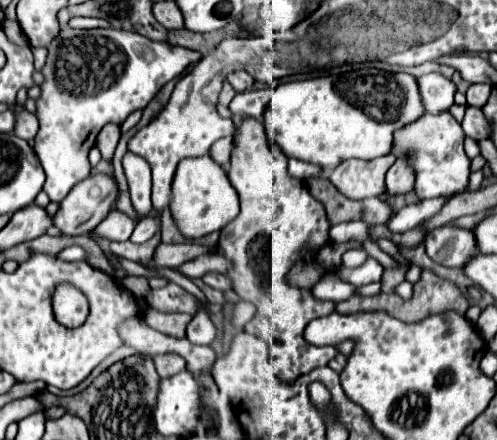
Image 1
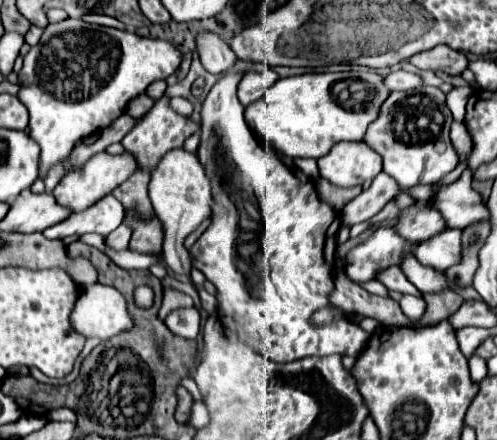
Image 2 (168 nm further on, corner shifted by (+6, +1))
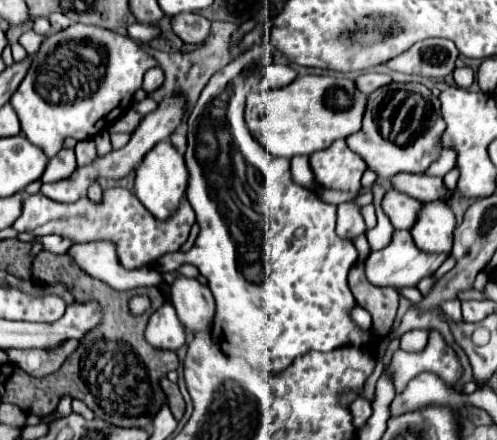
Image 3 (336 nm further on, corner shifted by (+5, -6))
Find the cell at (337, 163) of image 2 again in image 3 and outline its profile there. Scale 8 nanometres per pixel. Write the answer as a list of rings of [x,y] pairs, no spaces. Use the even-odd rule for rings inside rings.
[[[335,141],[327,151],[317,151],[309,157],[309,163],[323,187],[341,191],[359,191],[361,177],[367,171],[367,163],[345,141]]]

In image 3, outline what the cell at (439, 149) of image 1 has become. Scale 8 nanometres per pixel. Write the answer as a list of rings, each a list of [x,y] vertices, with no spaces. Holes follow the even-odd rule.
[[[391,83],[369,95],[363,127],[347,139],[347,145],[361,155],[367,167],[381,179],[391,179],[397,173],[425,175],[431,163],[439,159],[443,131],[445,121],[441,115],[441,103],[431,89],[419,83]]]

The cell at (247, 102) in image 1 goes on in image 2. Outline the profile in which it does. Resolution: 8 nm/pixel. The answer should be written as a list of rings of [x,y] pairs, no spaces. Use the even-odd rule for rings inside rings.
[[[264,64],[260,68],[262,68],[260,72],[248,72],[238,84],[238,98],[244,106],[262,98],[266,88],[270,88],[280,78],[268,64]]]

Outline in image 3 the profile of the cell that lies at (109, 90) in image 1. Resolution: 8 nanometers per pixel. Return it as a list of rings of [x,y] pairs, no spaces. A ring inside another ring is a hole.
[[[75,23],[45,37],[9,103],[17,111],[27,139],[41,147],[47,159],[53,159],[65,139],[83,141],[109,129],[129,109],[145,73],[153,67],[159,67],[157,59],[133,39],[97,25]]]

